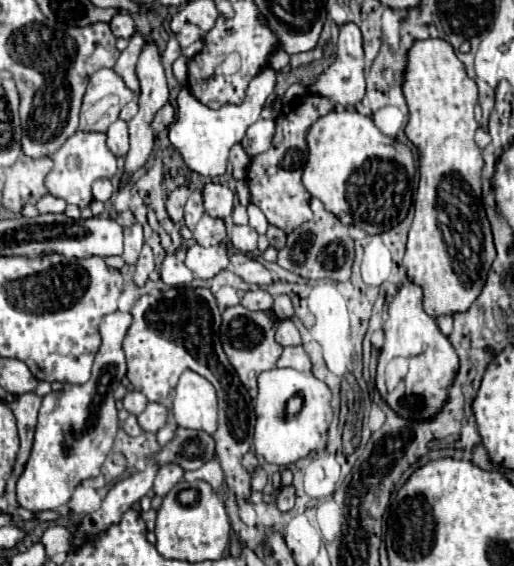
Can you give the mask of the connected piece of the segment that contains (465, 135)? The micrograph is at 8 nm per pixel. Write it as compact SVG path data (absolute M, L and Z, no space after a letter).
M419 39L407 51L407 67L403 73L403 95L409 105L409 121L405 135L419 149L419 189L415 199L415 217L409 231L407 251L403 263L411 281L417 281L423 289L423 309L431 315L467 311L469 305L481 293L485 275L495 257L495 245L481 207L481 169L483 157L475 143L475 131L479 127L475 119L477 85L467 77L465 65L457 59L455 49L445 39Z

